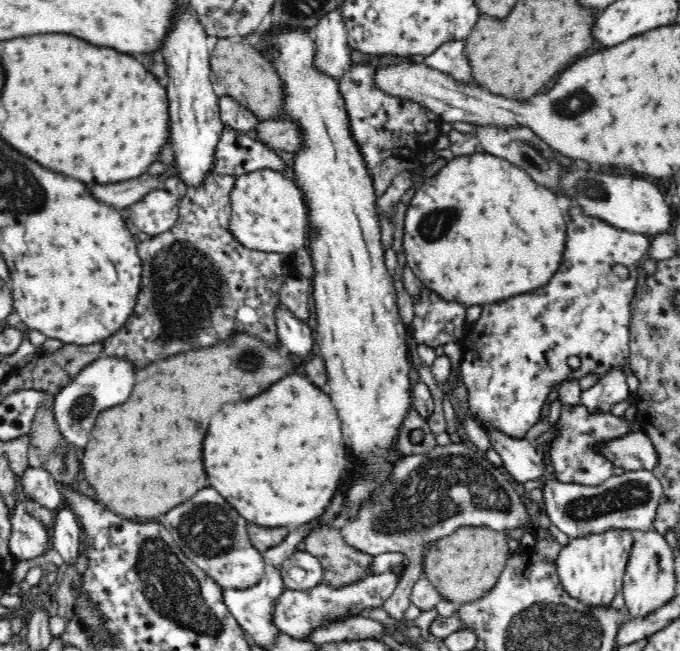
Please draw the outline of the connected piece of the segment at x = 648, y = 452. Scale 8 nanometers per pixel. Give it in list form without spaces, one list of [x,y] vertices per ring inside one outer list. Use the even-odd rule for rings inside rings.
[[[641,430],[628,433],[624,438],[602,445],[603,455],[625,471],[652,471],[658,464],[658,452],[648,434]]]

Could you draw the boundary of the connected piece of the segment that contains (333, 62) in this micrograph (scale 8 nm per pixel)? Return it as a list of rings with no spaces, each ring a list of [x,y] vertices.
[[[338,4],[334,10],[326,12],[312,28],[317,46],[316,68],[336,79],[352,64],[341,6]]]

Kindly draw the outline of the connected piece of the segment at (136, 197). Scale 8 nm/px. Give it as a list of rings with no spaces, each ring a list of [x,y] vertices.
[[[150,174],[118,182],[118,184],[100,184],[92,188],[94,198],[110,204],[112,208],[120,210],[128,208],[135,202],[142,200],[150,191],[160,189],[162,184],[161,174]]]

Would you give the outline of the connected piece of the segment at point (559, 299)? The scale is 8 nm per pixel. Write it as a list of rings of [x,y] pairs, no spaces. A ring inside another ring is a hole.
[[[572,206],[572,208],[566,212],[566,224],[568,224],[568,228],[566,228],[566,230],[568,230],[568,238],[566,238],[566,248],[563,254],[564,260],[562,260],[562,266],[558,268],[558,272],[554,274],[554,278],[552,278],[548,284],[544,284],[544,286],[540,286],[538,290],[534,290],[534,292],[518,294],[518,296],[508,298],[508,300],[502,300],[502,302],[490,303],[490,306],[482,305],[483,310],[480,319],[472,324],[471,332],[466,334],[463,344],[460,345],[462,346],[462,359],[460,360],[462,369],[461,378],[464,380],[468,391],[469,410],[471,410],[475,416],[481,418],[483,422],[500,428],[502,432],[506,432],[506,435],[511,438],[525,439],[528,430],[540,420],[542,406],[544,406],[544,402],[546,402],[546,397],[550,394],[550,388],[552,388],[552,386],[559,386],[563,380],[573,376],[580,379],[589,372],[602,376],[615,367],[628,367],[631,306],[634,302],[634,290],[644,278],[644,274],[640,269],[643,261],[647,258],[651,242],[648,241],[648,238],[643,234],[618,229],[598,218],[586,217],[586,215],[582,215],[582,208],[578,208],[578,206]],[[616,264],[625,266],[628,269],[627,278],[622,279],[614,275],[612,268],[614,268]],[[570,356],[577,356],[580,360],[581,366],[577,371],[568,366],[567,360]]]

